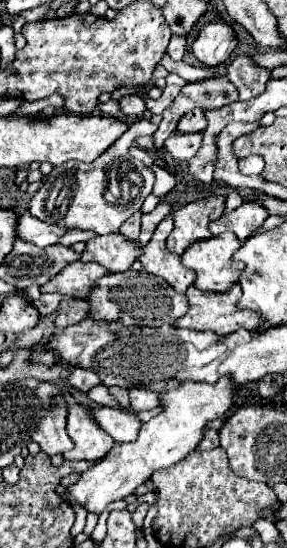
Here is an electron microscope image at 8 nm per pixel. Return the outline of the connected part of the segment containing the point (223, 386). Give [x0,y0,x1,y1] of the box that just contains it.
[67,378,235,516]

